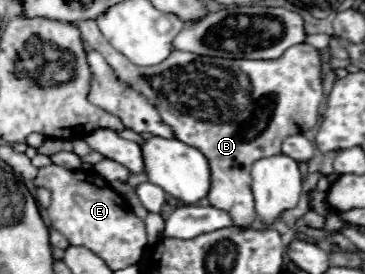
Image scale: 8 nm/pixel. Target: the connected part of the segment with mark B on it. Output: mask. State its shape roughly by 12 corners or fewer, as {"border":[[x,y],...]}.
{"border":[[78,24],[118,80],[210,162],[208,200],[256,220],[250,168],[318,120],[310,44],[278,62],[174,50],[134,66]]}

